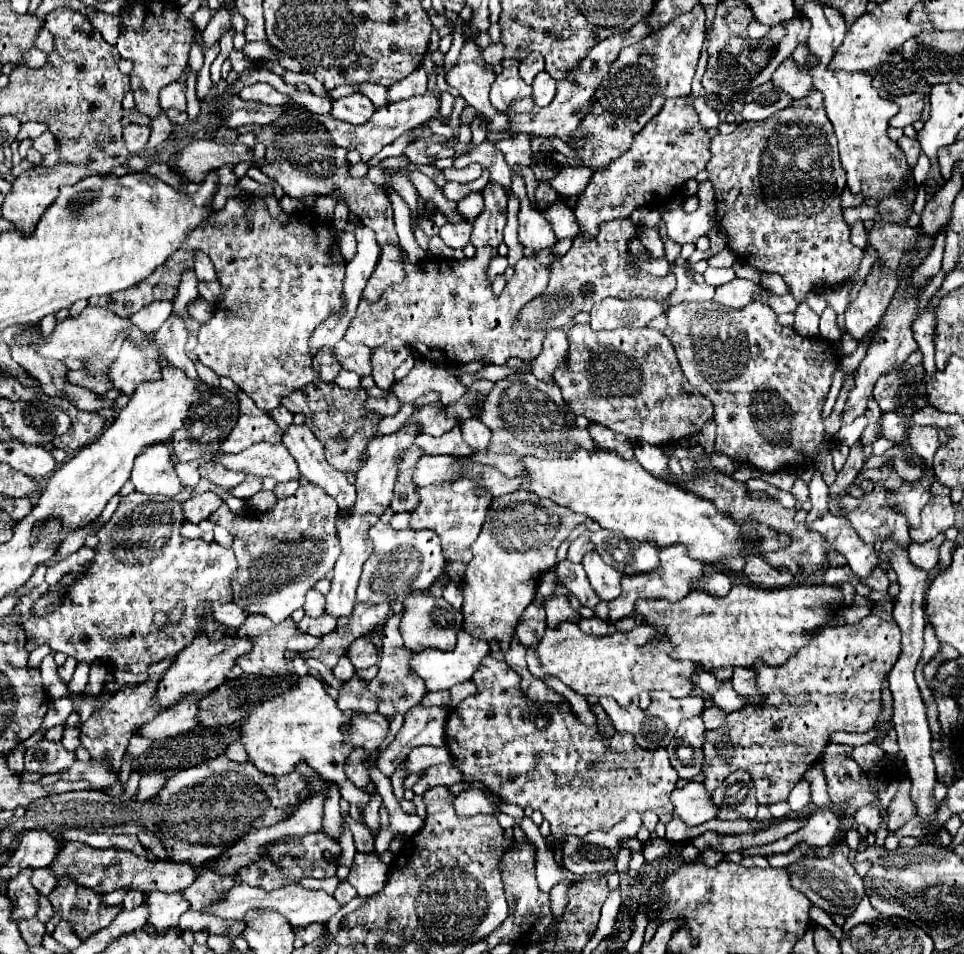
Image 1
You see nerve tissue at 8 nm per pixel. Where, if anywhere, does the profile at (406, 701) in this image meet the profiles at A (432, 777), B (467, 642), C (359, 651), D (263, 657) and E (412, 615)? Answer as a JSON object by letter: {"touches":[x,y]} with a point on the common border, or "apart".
{"A":"apart","B":{"touches":[417,673]},"C":{"touches":[378,657]},"D":"apart","E":{"touches":[402,636]}}

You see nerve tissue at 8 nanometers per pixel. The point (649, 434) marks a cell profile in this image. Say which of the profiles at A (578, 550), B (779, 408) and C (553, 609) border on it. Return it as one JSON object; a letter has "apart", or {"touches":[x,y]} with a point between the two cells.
{"A":"apart","B":{"touches":[686,377]},"C":"apart"}

